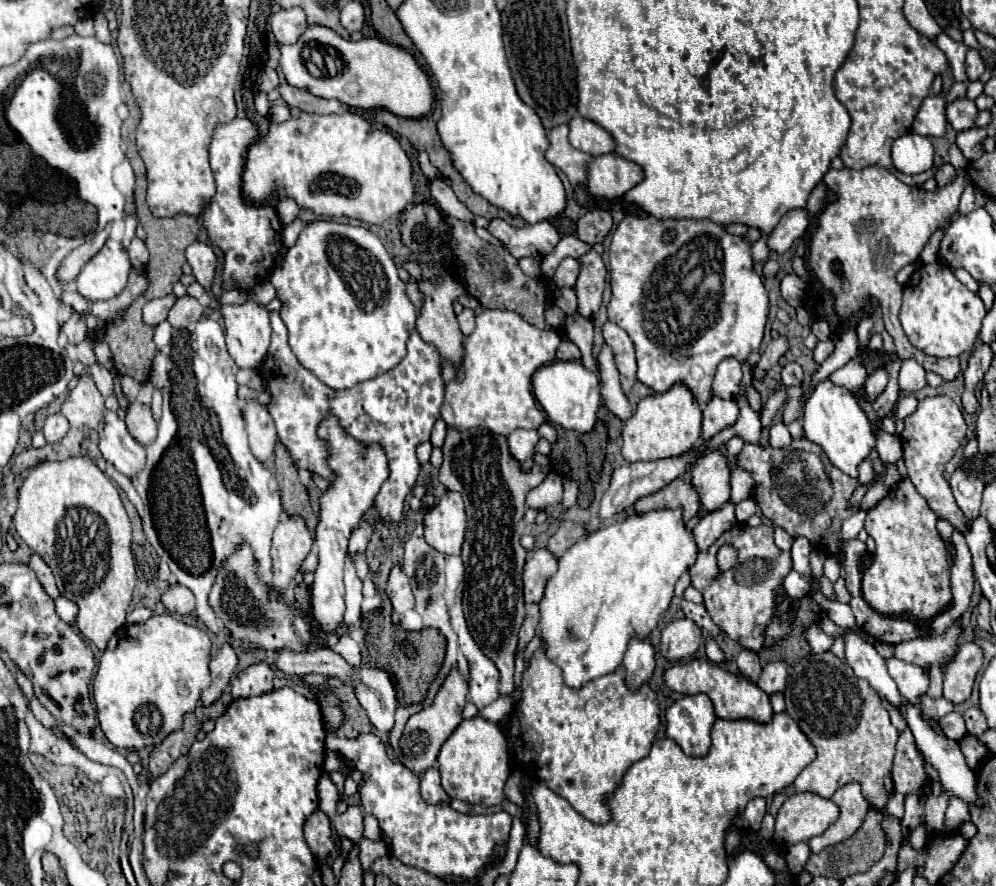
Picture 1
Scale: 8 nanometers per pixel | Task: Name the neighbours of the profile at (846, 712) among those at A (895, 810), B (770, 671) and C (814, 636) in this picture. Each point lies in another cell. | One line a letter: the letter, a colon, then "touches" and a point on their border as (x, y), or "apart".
A: touches (886, 800)
B: touches (787, 679)
C: touches (820, 652)

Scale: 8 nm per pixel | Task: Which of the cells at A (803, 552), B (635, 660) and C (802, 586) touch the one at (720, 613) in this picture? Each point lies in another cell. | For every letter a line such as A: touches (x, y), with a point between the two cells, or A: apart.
A: touches (791, 560)
B: apart
C: touches (784, 578)

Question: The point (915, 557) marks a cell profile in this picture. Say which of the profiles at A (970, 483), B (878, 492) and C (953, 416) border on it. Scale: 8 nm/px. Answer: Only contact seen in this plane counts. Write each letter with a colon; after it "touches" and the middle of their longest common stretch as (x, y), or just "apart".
A: apart
B: touches (878, 502)
C: touches (923, 497)

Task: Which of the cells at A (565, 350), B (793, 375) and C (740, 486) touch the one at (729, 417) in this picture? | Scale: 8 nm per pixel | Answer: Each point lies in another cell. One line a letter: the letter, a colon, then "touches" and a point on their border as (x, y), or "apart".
A: apart
B: apart
C: apart

